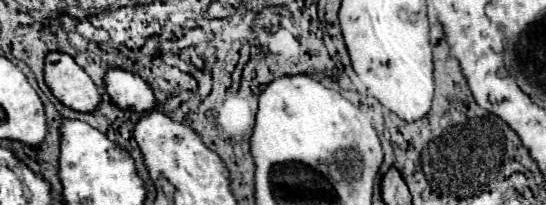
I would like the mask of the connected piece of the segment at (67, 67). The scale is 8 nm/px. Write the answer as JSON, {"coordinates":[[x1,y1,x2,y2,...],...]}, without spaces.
{"coordinates":[[48,53,44,77,52,93,74,111,92,113,102,101,90,75,66,53]]}

